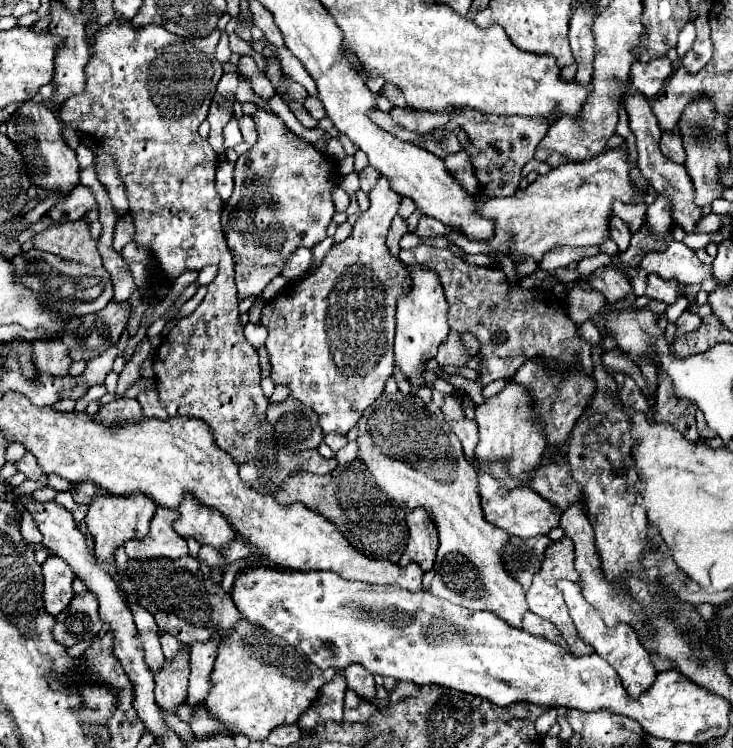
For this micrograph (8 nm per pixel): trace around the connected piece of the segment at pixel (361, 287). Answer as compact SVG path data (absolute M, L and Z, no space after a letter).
M384 176L378 178L368 196L372 204L366 212L360 214L358 222L352 228L352 234L344 242L332 246L320 268L316 268L300 282L290 284L284 294L274 298L274 302L264 308L260 320L260 324L268 328L266 348L272 362L270 376L276 384L288 384L290 396L298 398L314 412L318 412L324 434L336 432L344 436L358 424L362 412L384 392L386 380L394 370L392 344L396 328L396 300L404 296L408 288L412 288L412 278L406 266L394 258L386 246L386 234L392 216L398 212L402 196L398 196L392 186L388 186L388 178Z

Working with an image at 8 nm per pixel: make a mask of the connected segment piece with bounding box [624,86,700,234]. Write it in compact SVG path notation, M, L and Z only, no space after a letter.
M630 86L628 92L630 94L624 98L624 108L628 112L630 130L636 136L636 146L638 146L638 162L636 164L638 164L642 176L646 178L646 182L658 194L664 194L664 196L670 198L674 224L678 224L684 232L690 234L690 232L694 232L696 222L700 220L700 208L694 204L694 186L692 186L692 180L690 180L690 176L688 176L688 172L686 172L686 168L682 164L674 164L672 160L664 158L664 154L660 152L660 136L662 136L662 130L658 126L656 116L652 114L652 108L650 108L648 98L644 98L642 94L638 94L632 86Z

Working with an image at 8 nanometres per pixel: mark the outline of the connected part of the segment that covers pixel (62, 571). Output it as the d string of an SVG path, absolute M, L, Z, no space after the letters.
M50 556L42 564L42 578L44 578L44 606L46 606L46 612L56 616L74 598L74 590L72 590L74 574L72 574L68 562L64 562L58 556Z

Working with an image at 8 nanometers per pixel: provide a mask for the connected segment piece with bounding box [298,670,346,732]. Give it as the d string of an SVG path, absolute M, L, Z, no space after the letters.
M336 670L336 678L332 682L326 682L320 688L320 694L316 696L316 702L300 716L298 726L302 730L314 732L316 724L320 722L342 722L342 706L344 706L344 692L346 692L346 682L344 682L344 670Z

